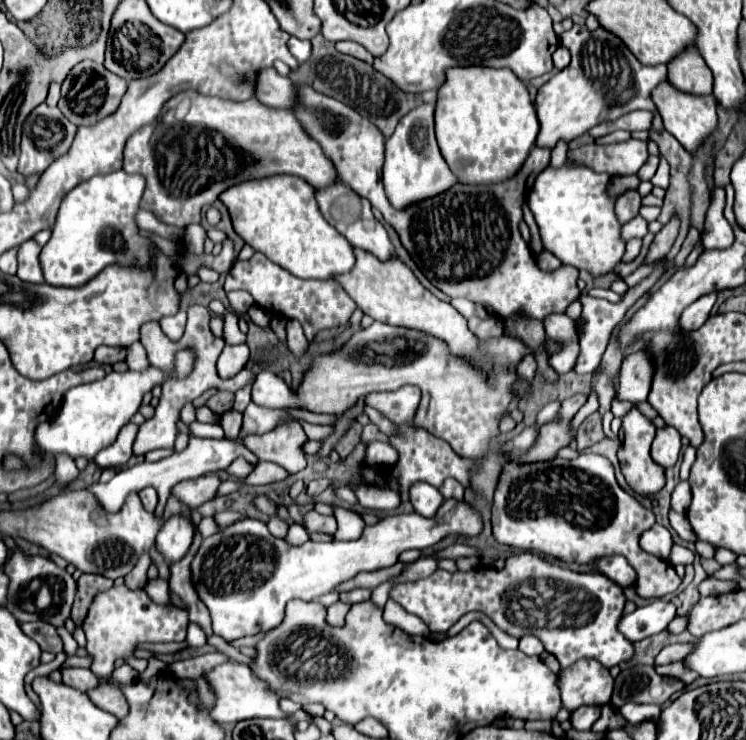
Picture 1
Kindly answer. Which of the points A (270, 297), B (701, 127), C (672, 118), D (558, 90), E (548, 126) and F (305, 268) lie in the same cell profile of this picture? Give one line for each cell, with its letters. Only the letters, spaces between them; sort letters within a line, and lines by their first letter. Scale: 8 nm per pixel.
A
B C
D E
F

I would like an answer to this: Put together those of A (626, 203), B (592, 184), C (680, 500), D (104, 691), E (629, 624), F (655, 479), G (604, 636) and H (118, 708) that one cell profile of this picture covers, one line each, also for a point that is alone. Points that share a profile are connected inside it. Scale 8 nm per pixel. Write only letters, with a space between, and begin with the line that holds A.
A
B
C
D H
E
F
G

